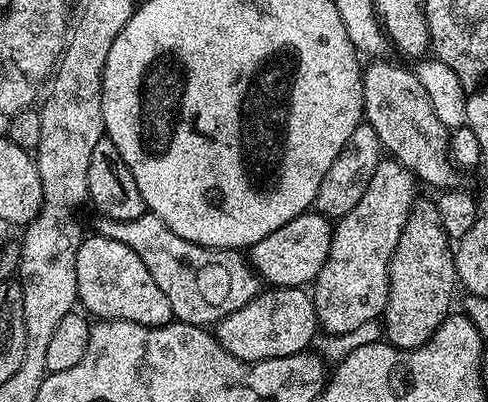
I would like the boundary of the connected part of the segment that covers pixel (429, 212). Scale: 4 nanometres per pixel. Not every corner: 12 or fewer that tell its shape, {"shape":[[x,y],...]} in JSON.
{"shape":[[437,207],[411,212],[390,263],[384,336],[426,344],[458,275]]}

